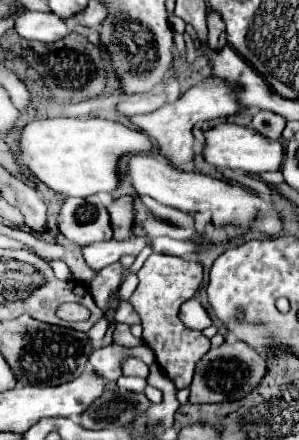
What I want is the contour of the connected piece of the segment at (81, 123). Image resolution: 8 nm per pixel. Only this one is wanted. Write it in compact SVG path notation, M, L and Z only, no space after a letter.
M51 118L33 120L21 128L17 154L25 160L25 168L47 188L65 196L91 196L97 192L113 192L117 188L117 160L125 154L145 154L153 148L151 140L135 128L101 118Z

